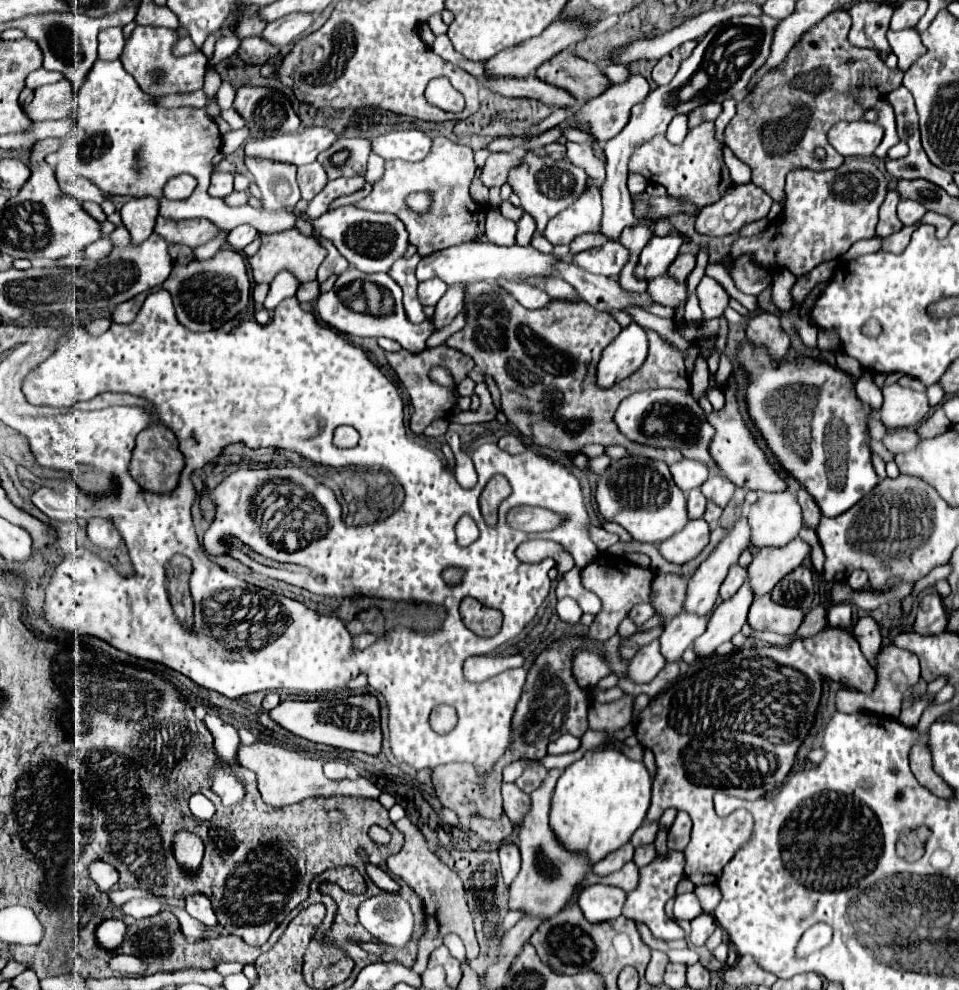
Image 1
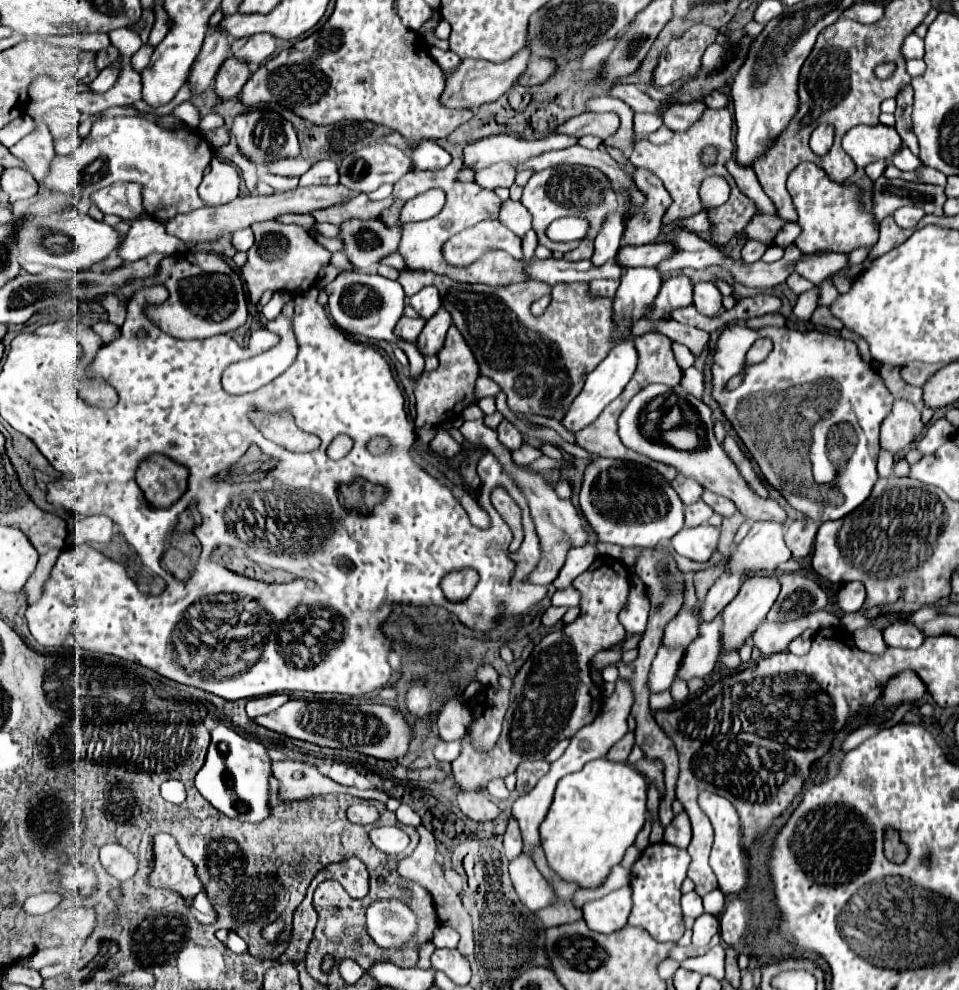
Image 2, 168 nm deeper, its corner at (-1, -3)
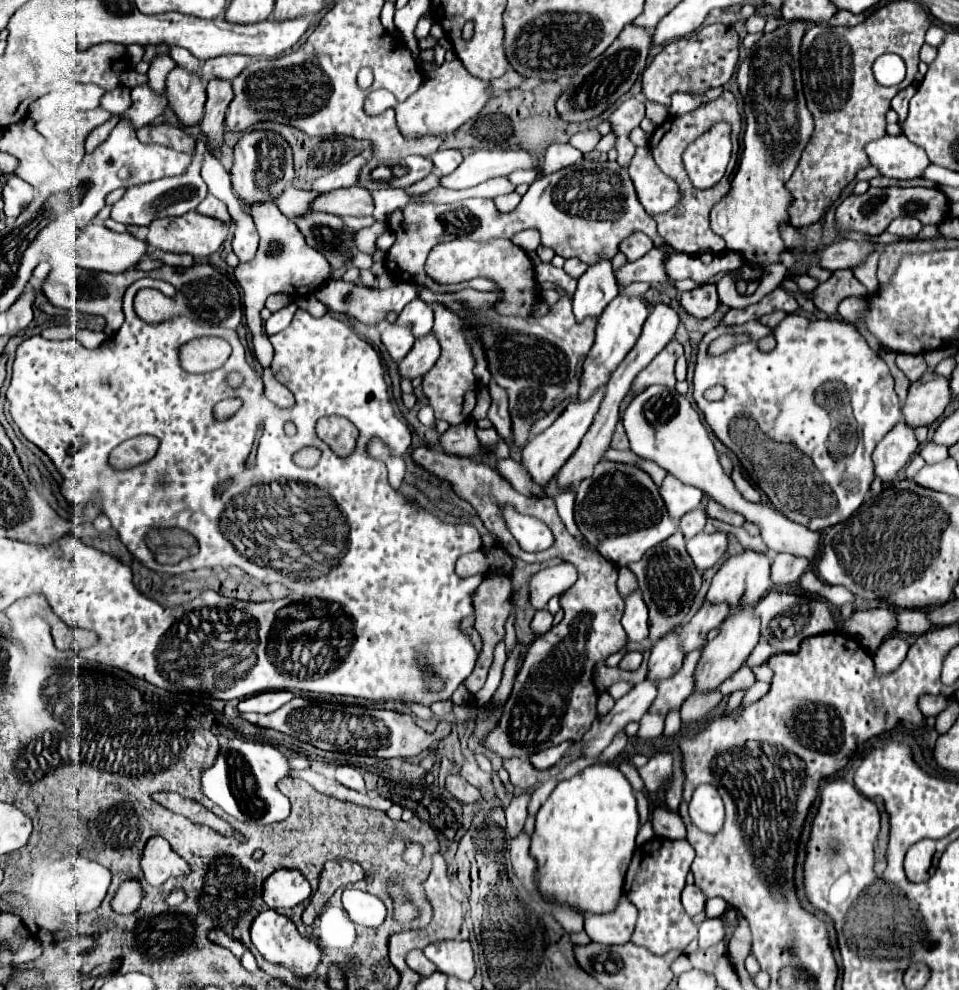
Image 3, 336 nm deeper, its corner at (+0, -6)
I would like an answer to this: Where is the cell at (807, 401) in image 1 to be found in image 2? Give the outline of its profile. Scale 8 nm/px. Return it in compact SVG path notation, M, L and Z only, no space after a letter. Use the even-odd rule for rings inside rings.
M729 324L717 338L711 366L711 396L731 422L737 436L743 440L749 454L761 468L765 480L783 494L783 498L805 518L813 522L837 520L863 504L877 482L879 426L891 412L895 398L885 388L879 372L863 362L857 344L835 334L817 330L799 332L787 326L765 326L759 330L743 324ZM757 338L771 338L773 352L759 364L747 364L745 354ZM743 374L741 388L727 392L725 382Z

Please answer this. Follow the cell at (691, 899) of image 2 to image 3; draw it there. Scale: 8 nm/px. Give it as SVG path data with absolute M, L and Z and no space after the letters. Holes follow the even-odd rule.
M686 885L684 887L684 891L682 891L682 905L684 905L684 909L686 909L686 913L690 917L702 913L704 911L704 903L706 903L706 897L696 885Z

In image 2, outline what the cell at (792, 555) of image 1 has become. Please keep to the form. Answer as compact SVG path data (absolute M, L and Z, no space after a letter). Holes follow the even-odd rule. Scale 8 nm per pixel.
M751 576L743 582L739 594L723 610L723 628L721 628L721 656L729 650L739 650L755 632L755 628L765 620L773 602L779 596L777 576Z

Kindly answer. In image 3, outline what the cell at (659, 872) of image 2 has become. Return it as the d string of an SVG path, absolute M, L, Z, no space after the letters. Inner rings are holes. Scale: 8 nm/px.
M654 837L636 849L626 873L624 895L638 907L638 921L632 935L636 945L646 947L654 955L664 955L670 949L682 951L698 933L696 925L684 913L680 893L686 885L686 875L694 861L694 849L688 841L670 841Z

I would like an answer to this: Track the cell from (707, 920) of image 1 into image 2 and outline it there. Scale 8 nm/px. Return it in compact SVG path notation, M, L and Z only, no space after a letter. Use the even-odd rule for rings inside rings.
M701 914L693 924L693 944L707 946L717 932L719 932L719 918L713 914Z

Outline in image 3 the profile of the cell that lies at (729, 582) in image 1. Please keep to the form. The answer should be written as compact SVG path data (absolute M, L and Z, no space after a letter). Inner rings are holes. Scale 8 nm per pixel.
M704 603L700 607L700 611L682 627L682 649L684 649L684 653L688 653L690 649L694 651L698 647L704 647L704 643L706 643L704 635L710 629L716 629L728 613L730 613L728 603Z

